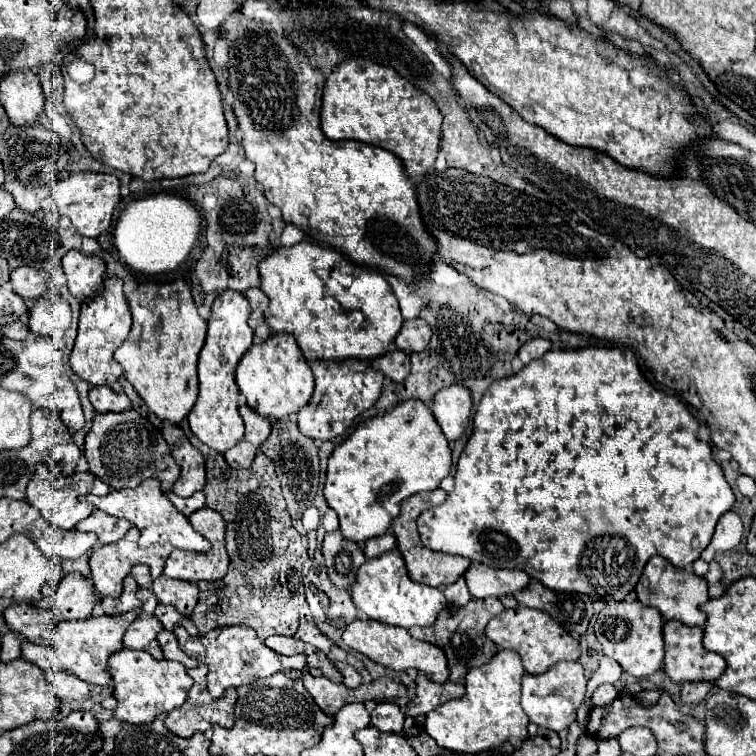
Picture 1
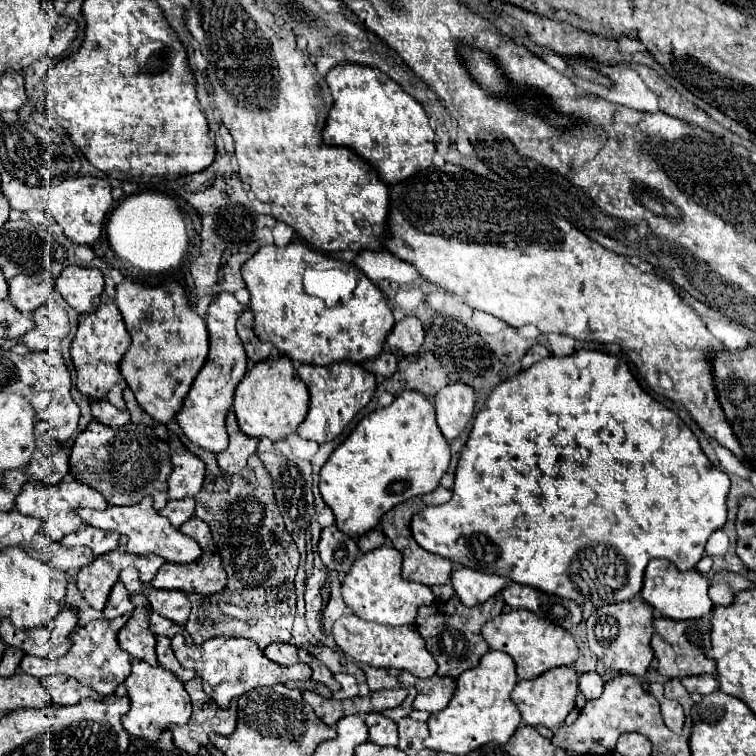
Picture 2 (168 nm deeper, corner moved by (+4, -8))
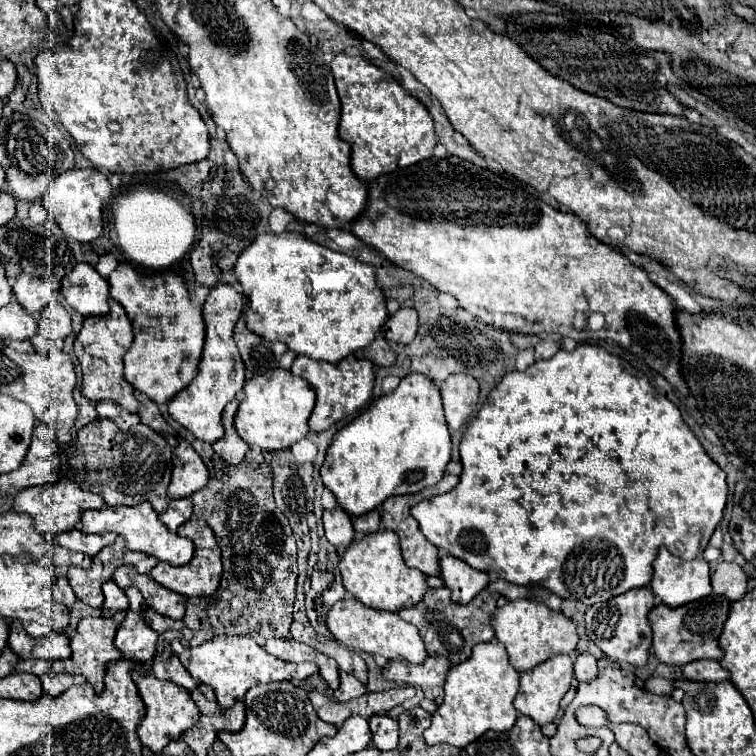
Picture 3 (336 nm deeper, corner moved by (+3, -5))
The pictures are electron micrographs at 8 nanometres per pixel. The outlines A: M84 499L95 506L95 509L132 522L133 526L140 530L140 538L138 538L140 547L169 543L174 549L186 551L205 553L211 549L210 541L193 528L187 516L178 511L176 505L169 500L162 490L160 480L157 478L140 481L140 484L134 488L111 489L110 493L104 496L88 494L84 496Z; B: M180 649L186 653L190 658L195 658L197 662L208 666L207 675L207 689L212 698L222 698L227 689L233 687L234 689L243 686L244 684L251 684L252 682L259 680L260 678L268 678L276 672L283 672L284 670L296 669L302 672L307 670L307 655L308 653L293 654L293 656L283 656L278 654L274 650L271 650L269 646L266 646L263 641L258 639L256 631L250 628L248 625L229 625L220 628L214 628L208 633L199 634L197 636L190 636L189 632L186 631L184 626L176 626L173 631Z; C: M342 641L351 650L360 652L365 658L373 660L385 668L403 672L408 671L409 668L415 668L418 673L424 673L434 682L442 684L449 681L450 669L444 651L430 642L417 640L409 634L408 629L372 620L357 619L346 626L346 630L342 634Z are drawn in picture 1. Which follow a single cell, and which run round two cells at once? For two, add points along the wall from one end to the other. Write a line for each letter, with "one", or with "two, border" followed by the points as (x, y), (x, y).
A: one
B: one
C: one

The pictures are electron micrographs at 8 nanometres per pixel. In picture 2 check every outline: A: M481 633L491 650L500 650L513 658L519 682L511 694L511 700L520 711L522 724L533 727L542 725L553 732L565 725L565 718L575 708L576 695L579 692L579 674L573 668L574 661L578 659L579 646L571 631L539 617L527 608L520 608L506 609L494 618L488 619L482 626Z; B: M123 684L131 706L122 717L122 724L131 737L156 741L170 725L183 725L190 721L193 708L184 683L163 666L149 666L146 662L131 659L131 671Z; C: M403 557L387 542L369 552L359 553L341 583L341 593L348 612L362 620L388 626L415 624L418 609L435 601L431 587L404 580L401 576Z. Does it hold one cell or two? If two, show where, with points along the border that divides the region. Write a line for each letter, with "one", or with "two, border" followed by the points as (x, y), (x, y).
A: two, border (572, 666), (552, 667), (529, 679), (519, 679)
B: one
C: one

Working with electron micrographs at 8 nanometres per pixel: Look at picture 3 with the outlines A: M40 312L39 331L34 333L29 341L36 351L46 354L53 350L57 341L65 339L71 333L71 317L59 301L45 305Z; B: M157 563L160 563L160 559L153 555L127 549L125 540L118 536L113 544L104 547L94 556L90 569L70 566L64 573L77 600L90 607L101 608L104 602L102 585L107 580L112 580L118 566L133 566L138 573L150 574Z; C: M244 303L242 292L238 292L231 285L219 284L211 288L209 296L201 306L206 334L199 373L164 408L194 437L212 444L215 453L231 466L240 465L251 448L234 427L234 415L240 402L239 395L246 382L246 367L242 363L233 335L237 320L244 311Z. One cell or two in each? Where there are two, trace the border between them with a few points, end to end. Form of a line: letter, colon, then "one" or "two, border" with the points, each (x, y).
A: one
B: one
C: two, border (238, 397), (233, 398), (223, 408), (221, 422), (224, 433), (212, 444)

